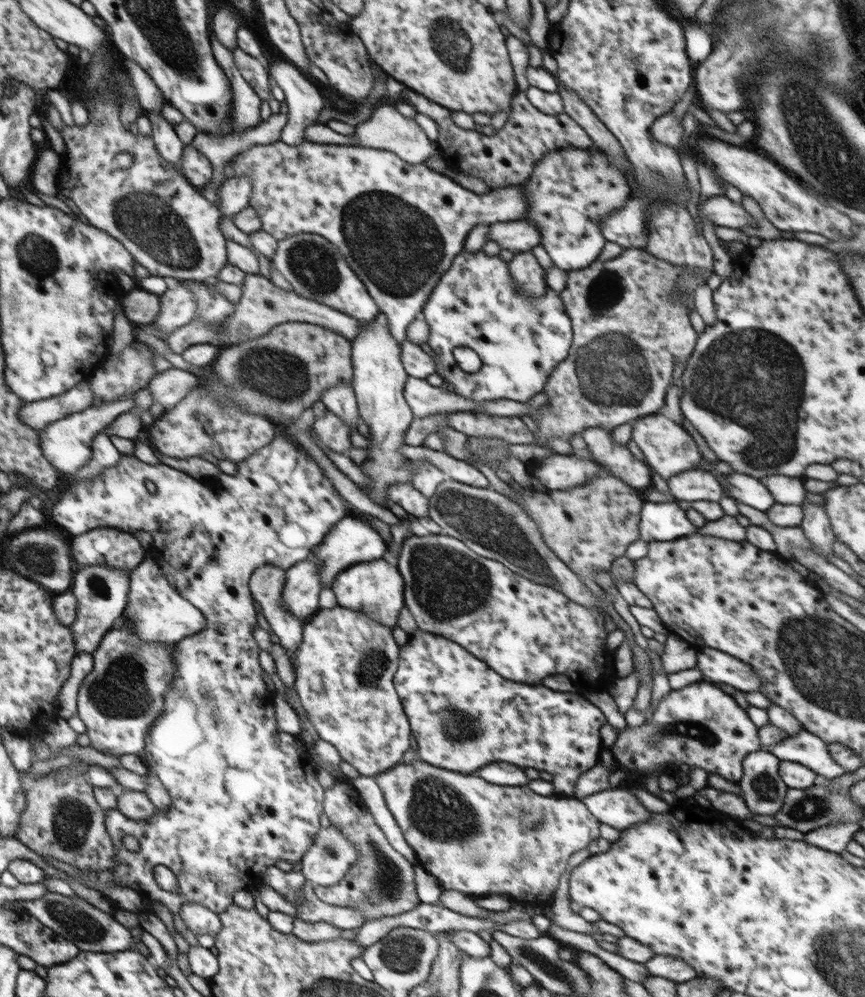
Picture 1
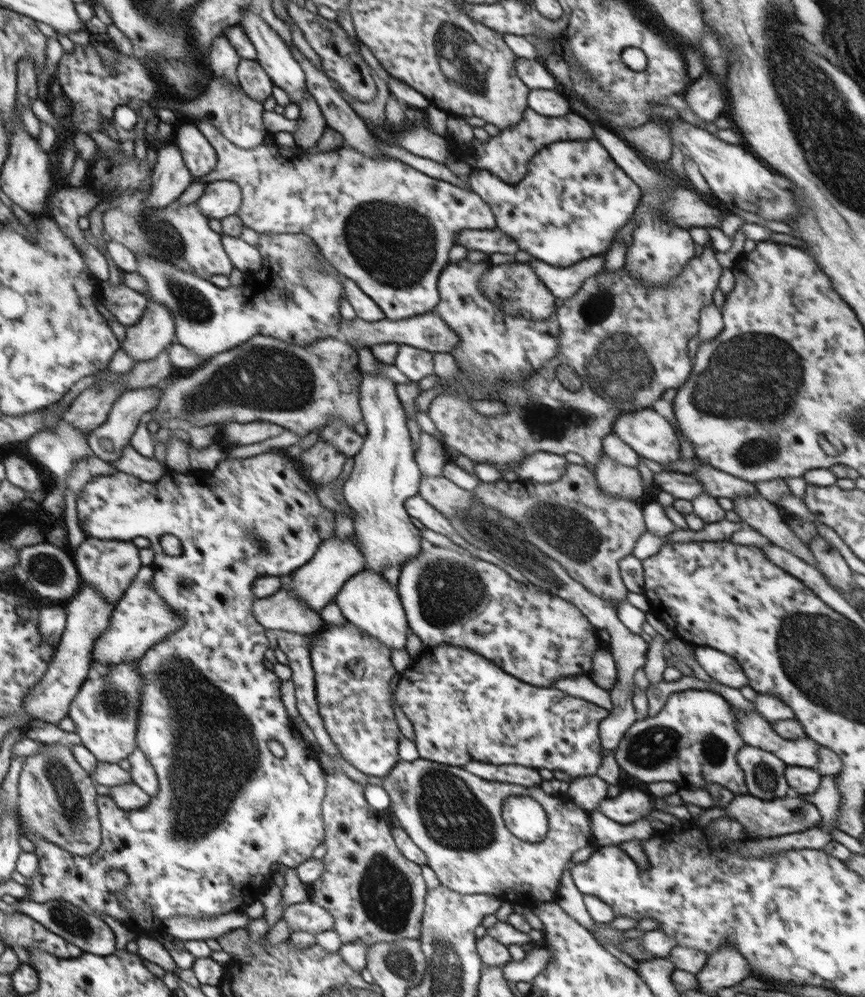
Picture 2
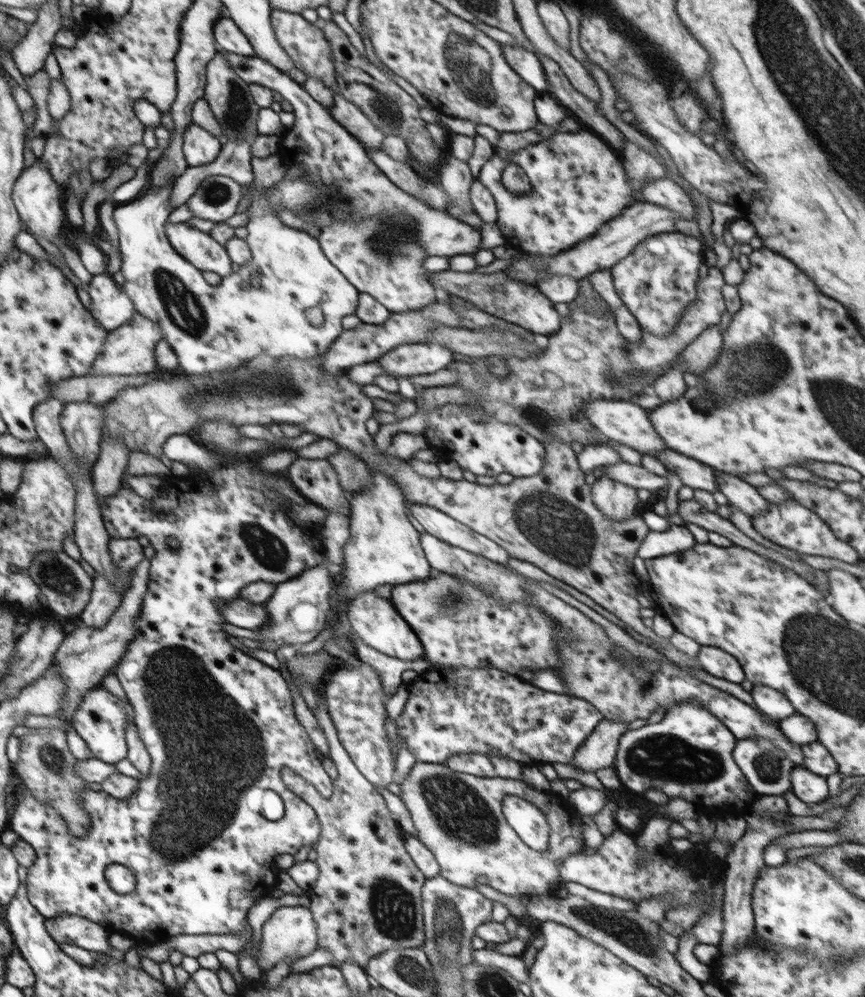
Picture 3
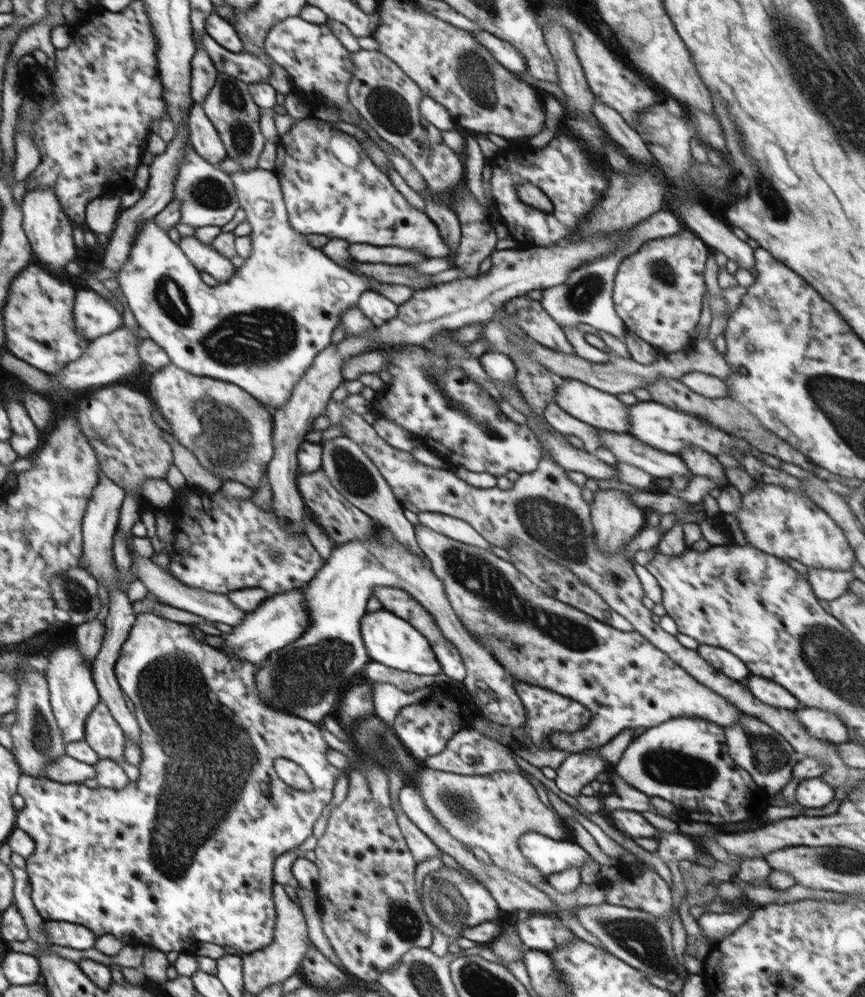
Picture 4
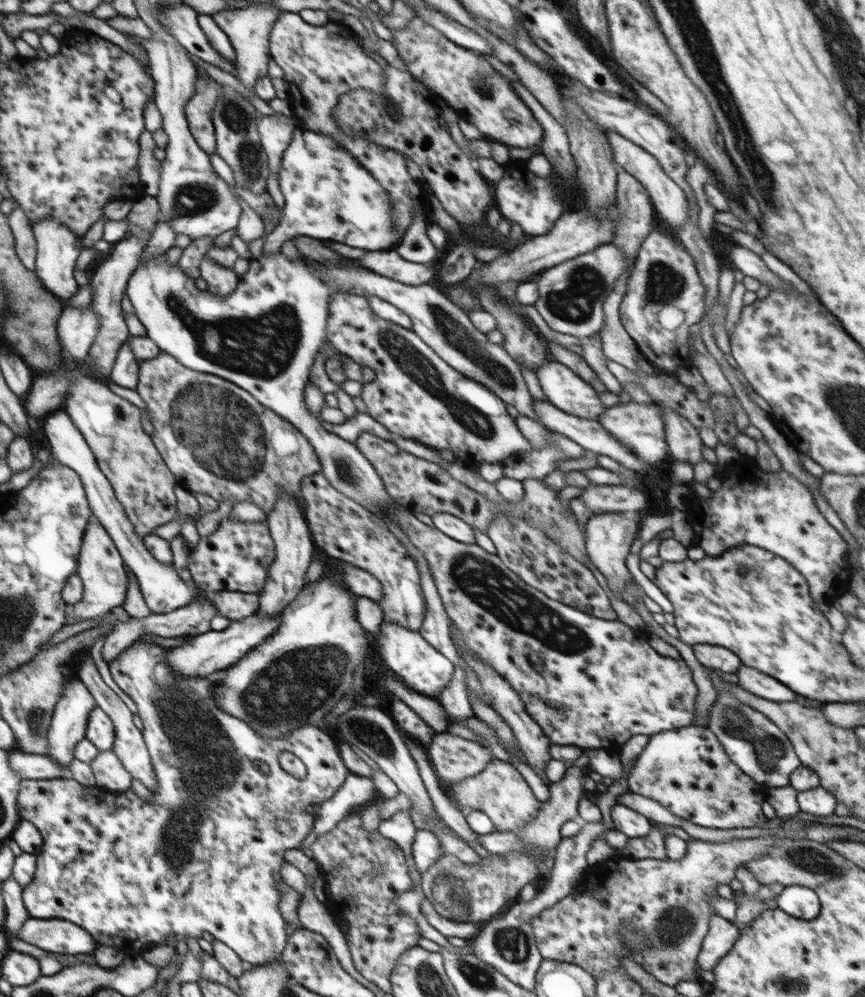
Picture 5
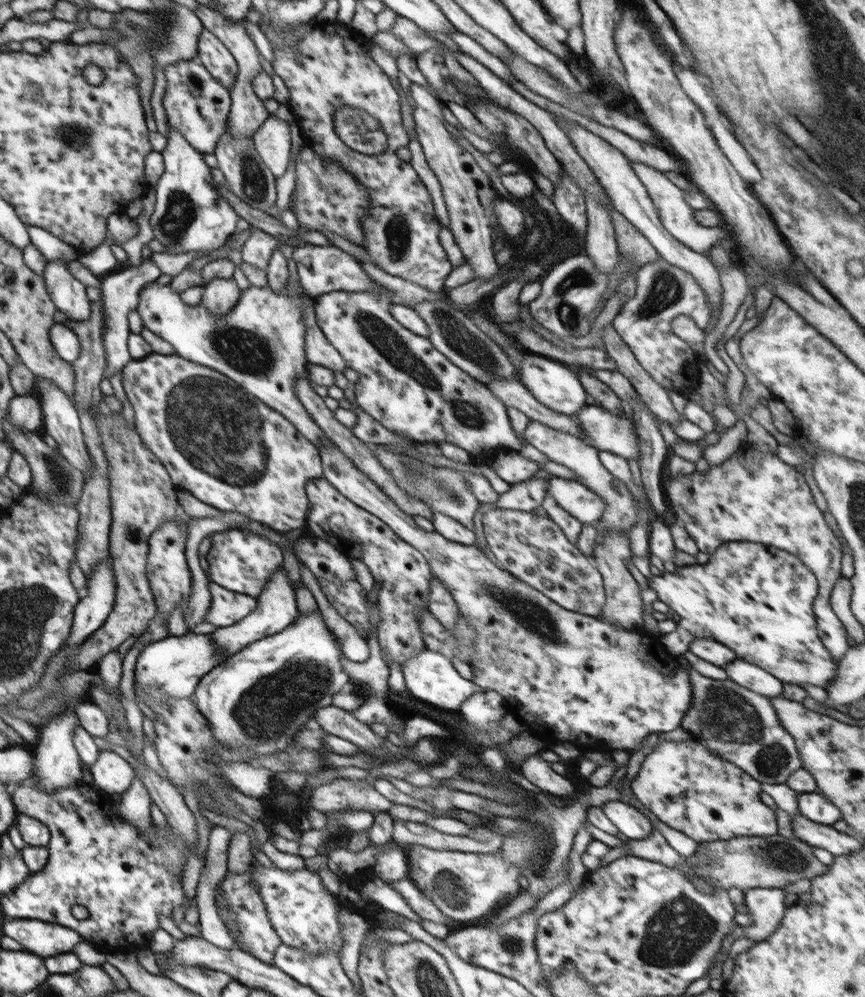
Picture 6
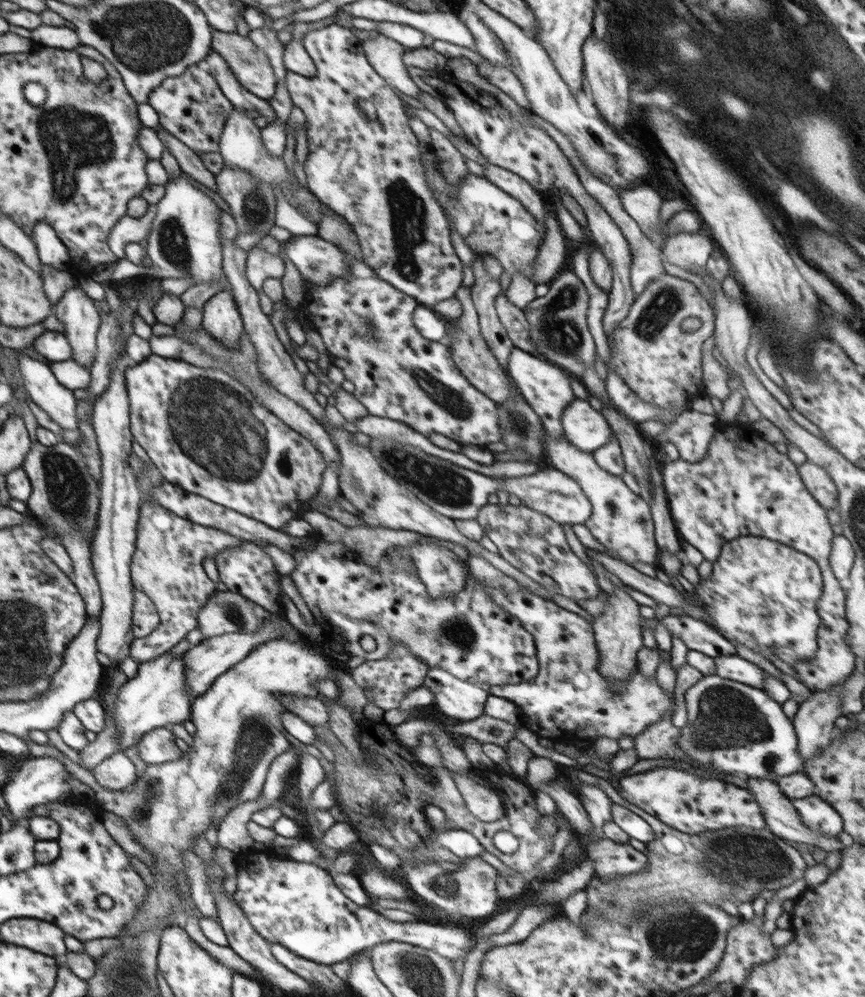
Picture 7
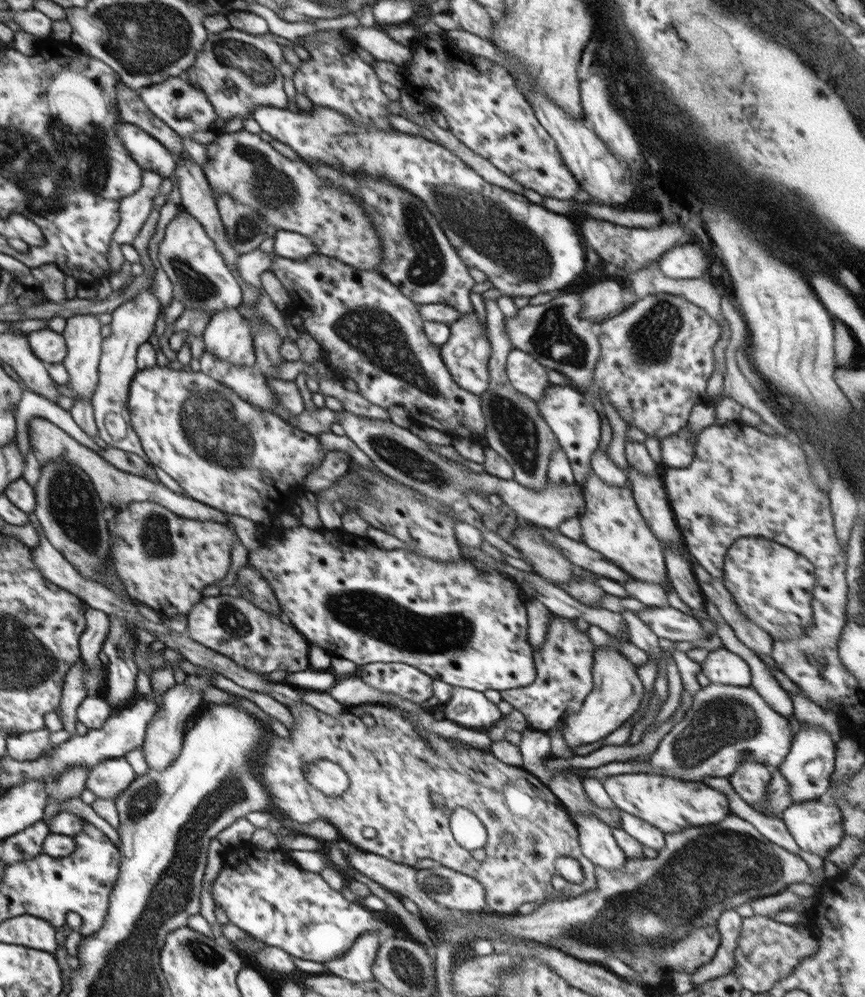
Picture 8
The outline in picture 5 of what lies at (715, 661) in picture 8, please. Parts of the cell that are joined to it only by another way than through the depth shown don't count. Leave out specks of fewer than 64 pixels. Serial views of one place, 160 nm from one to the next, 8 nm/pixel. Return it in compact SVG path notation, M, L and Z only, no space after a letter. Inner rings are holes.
M743 665L738 672L738 684L744 690L766 700L778 700L778 702L796 701L798 696L788 690L784 684L774 680L772 676L758 672L754 668Z

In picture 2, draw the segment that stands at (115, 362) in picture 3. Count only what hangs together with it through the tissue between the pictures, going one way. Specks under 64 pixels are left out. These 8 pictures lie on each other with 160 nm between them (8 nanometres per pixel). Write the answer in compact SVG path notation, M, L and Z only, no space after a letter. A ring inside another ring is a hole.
M149 301L142 318L126 329L121 349L135 363L154 360L175 338L172 314L163 304Z

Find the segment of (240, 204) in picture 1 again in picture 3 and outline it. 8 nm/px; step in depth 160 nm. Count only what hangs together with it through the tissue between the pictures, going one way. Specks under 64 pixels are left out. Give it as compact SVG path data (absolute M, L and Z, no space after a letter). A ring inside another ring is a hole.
M208 176L187 201L194 217L213 223L228 222L243 195L242 184L228 176Z

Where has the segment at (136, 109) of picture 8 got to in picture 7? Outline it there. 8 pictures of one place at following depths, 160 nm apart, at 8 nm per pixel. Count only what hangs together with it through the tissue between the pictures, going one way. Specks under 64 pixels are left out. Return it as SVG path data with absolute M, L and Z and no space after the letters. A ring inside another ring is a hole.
M160 124L153 128L157 132L158 138L162 141L165 148L172 153L172 156L176 158L178 164L184 172L184 174L190 176L195 181L198 181L208 189L218 192L218 185L216 185L216 178L212 172L204 166L200 156L189 149L183 142L180 142L178 138L172 136L164 127Z

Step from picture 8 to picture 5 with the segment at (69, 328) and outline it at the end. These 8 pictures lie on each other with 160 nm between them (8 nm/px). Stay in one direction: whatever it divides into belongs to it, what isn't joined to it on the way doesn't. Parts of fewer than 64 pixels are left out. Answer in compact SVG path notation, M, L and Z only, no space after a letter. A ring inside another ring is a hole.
M46 217L30 226L36 239L36 276L43 282L47 290L60 300L65 301L72 298L80 287L74 279L76 262L83 248L80 238L66 225L58 223L52 217Z

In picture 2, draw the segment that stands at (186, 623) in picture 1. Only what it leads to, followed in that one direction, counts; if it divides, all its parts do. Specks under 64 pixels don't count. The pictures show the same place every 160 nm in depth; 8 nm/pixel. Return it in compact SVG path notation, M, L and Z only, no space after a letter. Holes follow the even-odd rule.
M142 565L122 598L115 604L109 626L97 636L92 650L92 662L118 665L124 661L140 660L151 646L162 642L172 631L183 625L183 620L165 603L153 586L154 569Z

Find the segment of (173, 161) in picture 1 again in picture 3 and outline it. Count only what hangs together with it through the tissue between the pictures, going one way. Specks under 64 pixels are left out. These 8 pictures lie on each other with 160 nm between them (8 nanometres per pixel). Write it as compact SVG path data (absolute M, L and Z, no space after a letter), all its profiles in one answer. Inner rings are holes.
M174 181L160 187L158 191L147 191L125 206L116 207L112 218L120 234L121 271L125 281L123 289L130 297L137 314L160 325L161 335L176 353L180 368L185 374L210 374L211 372L234 372L243 364L248 364L259 354L269 354L274 358L290 356L312 358L324 354L329 346L343 332L342 319L355 314L358 306L359 290L328 261L322 253L319 241L310 234L291 228L280 222L280 218L270 210L264 188L252 190L252 186L242 184L243 194L252 192L252 203L247 210L250 215L245 242L252 252L252 260L244 263L238 272L232 272L216 285L206 282L202 271L186 262L168 242L165 226L172 211L170 194ZM321 308L324 322L314 326L306 310Z

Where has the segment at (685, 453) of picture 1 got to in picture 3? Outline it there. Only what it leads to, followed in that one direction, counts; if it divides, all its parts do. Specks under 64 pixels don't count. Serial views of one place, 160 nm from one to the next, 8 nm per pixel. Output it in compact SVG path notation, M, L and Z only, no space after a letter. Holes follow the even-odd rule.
M592 399L583 404L583 413L591 425L603 435L644 455L654 456L657 452L668 449L650 422L649 411L640 407L636 402L622 399Z

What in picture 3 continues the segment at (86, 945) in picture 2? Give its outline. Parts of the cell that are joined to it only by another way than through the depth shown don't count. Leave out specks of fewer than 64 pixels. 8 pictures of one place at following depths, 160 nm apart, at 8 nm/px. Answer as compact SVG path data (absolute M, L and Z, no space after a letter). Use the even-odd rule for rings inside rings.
M61 914L56 918L45 918L44 924L56 943L78 946L91 951L93 955L110 950L109 932L87 918L75 914Z

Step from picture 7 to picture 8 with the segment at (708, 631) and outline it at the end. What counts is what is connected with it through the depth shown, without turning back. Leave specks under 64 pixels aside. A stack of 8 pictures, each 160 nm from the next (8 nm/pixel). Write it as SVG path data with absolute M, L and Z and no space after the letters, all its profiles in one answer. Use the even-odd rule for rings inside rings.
M646 605L643 610L636 613L638 618L660 638L668 638L674 642L695 642L698 648L708 649L708 652L725 648L718 635L706 637L697 619L671 605L666 607Z

